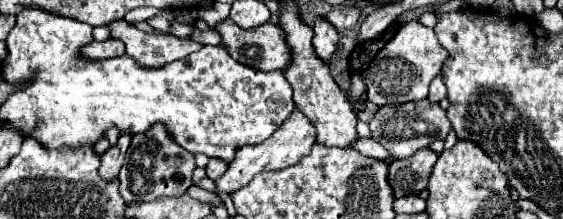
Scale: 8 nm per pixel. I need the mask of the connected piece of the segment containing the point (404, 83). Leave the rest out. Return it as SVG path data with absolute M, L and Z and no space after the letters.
M409 21L401 25L397 33L389 39L389 43L373 57L369 65L369 71L365 77L367 99L373 101L377 107L427 99L429 83L433 81L433 77L441 73L443 61L447 57L449 55L439 45L433 29L421 25L419 21Z

